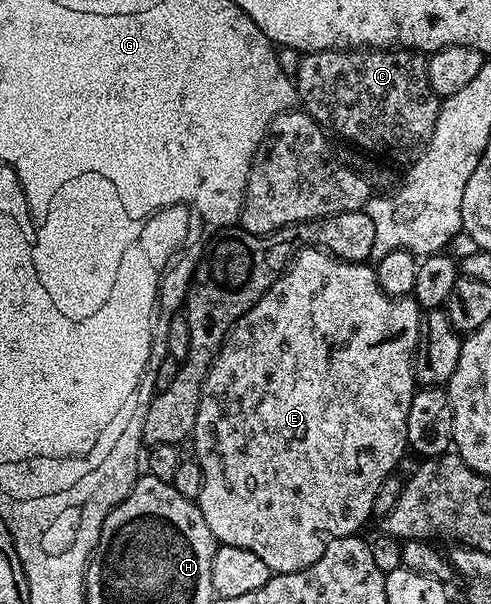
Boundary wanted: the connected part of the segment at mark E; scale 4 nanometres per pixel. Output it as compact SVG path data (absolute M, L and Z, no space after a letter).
M316 246L300 249L288 261L287 267L273 281L270 288L265 291L263 298L259 302L255 302L255 306L251 306L251 310L247 310L247 314L237 317L237 323L234 324L233 331L225 337L221 348L217 352L217 356L207 370L207 378L203 382L203 390L199 394L199 410L195 414L195 426L193 427L193 435L191 437L191 445L193 444L194 452L192 452L192 455L195 457L198 466L201 467L201 473L203 474L199 507L203 518L207 522L207 526L211 526L211 534L217 540L218 545L230 544L231 546L243 546L243 550L251 550L251 554L255 554L259 558L263 558L263 562L267 562L270 573L298 572L316 562L324 554L325 547L330 542L338 540L340 536L354 535L358 531L357 527L365 519L370 519L373 516L373 503L375 502L375 494L379 494L379 486L383 486L383 482L388 476L394 475L396 468L393 467L400 462L401 455L407 452L407 445L409 443L409 439L407 438L407 414L411 410L411 402L413 401L413 393L415 391L413 353L417 351L417 334L422 324L423 312L417 301L409 296L388 296L379 286L376 271L368 263L352 264L346 260L339 260L337 257L329 255L328 252Z

